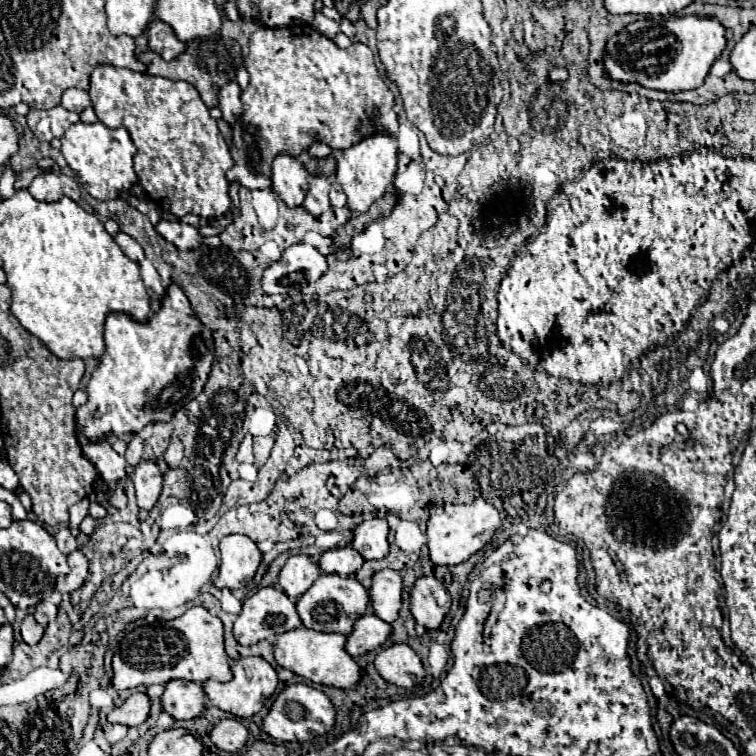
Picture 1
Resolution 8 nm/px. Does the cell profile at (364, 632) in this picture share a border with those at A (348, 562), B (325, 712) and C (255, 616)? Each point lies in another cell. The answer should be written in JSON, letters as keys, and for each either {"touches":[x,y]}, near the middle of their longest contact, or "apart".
{"A":"apart","B":"apart","C":"apart"}

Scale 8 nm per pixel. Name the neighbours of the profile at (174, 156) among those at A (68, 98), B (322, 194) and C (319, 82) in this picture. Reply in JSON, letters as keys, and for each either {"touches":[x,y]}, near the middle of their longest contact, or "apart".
{"A":{"touches":[90,98]},"B":"apart","C":{"touches":[233,163]}}

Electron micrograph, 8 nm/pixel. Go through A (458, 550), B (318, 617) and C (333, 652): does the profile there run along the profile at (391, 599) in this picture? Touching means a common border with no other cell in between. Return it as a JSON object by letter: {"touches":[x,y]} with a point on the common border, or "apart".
{"A":"apart","B":{"touches":[370,599]},"C":"apart"}

